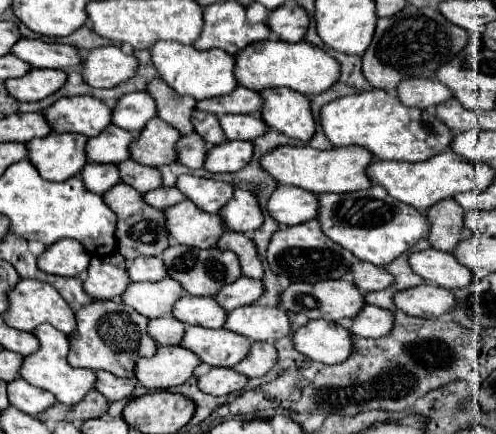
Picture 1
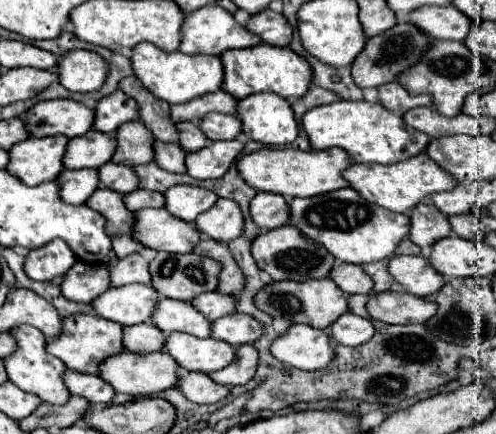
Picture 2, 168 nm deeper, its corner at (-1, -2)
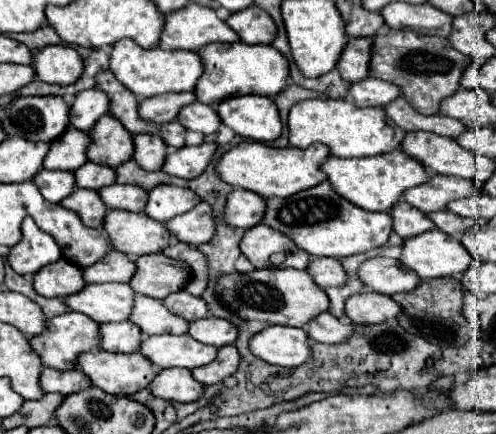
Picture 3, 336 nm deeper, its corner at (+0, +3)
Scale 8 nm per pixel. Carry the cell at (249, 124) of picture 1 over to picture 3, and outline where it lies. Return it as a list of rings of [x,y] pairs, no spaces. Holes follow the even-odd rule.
[[[194,102],[194,104],[186,106],[180,112],[178,122],[184,124],[188,130],[196,130],[202,134],[214,134],[214,132],[218,132],[218,128],[222,124],[218,112],[212,106],[202,104],[202,102]]]

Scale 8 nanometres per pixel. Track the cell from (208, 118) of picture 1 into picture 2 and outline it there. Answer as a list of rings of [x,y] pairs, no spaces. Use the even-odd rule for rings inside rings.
[[[183,121],[183,123],[177,123],[175,125],[177,131],[179,131],[179,145],[185,149],[185,151],[197,151],[201,149],[203,145],[207,145],[207,137],[203,135],[203,131],[199,129],[199,125],[195,123],[189,123],[189,121]]]

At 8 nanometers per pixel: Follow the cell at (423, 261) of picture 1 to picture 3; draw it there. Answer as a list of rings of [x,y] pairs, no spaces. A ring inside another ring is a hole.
[[[372,258],[366,260],[360,266],[360,280],[382,294],[400,294],[400,292],[412,292],[420,284],[420,276],[416,272],[410,272],[402,266],[400,260],[394,258]]]

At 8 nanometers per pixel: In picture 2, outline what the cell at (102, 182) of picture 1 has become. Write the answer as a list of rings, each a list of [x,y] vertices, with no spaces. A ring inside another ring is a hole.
[[[63,169],[57,177],[59,195],[71,205],[83,205],[91,193],[99,187],[99,177],[95,169]]]

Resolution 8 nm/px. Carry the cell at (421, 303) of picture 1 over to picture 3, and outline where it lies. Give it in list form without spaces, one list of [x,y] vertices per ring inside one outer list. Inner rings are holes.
[[[364,292],[346,300],[346,316],[354,324],[380,324],[398,318],[402,306],[386,294]]]

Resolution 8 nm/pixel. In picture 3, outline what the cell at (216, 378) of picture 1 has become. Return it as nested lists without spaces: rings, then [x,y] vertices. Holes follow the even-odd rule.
[[[166,368],[158,372],[154,382],[150,384],[150,390],[164,400],[176,402],[196,402],[204,396],[204,386],[194,380],[188,368]]]

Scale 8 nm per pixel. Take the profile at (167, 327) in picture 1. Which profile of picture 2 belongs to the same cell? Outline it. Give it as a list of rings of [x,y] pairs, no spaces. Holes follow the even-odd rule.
[[[151,323],[123,327],[123,345],[131,353],[147,355],[147,353],[161,351],[163,341],[165,341],[165,335],[159,329],[155,329],[155,325]]]

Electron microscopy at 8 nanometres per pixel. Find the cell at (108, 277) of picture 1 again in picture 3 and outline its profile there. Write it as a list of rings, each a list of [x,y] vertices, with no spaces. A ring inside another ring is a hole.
[[[66,258],[40,268],[34,276],[36,292],[46,298],[64,298],[80,292],[84,286],[86,280],[82,280],[82,268],[68,262]]]

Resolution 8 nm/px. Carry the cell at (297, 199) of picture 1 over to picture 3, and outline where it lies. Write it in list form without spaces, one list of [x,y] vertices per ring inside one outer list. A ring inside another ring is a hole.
[[[242,188],[230,192],[226,204],[226,222],[230,226],[248,230],[260,224],[264,214],[266,214],[266,200],[256,192],[242,190]]]

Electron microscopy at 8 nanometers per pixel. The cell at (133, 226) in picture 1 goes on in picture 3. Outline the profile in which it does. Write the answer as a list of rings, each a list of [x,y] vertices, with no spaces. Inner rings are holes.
[[[76,188],[66,200],[62,200],[62,206],[78,212],[82,216],[82,222],[96,230],[102,230],[102,222],[108,214],[108,208],[102,202],[100,194],[90,188]]]

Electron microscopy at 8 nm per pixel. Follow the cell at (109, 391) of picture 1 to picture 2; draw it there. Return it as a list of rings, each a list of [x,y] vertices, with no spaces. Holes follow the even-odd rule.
[[[67,371],[67,373],[63,373],[63,383],[67,385],[67,391],[71,395],[85,397],[93,405],[97,405],[97,403],[109,405],[115,395],[113,387],[109,383],[105,383],[103,379],[99,379],[97,375]]]

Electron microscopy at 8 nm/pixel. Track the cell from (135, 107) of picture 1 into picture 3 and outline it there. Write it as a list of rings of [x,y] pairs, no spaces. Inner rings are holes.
[[[100,88],[80,92],[72,104],[72,126],[84,132],[90,132],[94,124],[110,114],[110,98]]]

